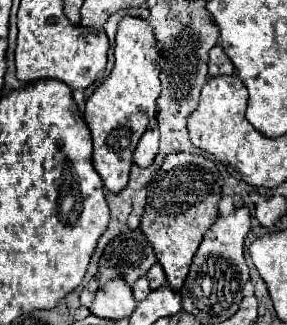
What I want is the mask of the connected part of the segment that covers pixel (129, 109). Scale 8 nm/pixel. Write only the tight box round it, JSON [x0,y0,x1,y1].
[84,16,162,194]

